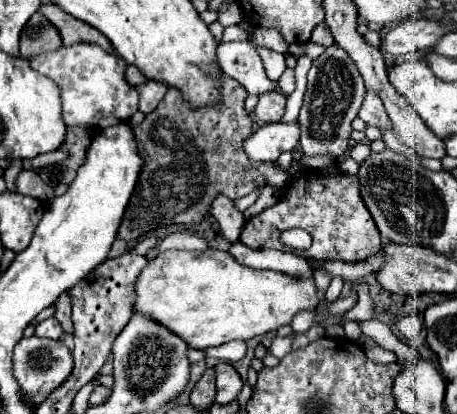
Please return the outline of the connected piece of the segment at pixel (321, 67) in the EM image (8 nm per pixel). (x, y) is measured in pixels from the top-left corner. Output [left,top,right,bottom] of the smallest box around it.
[298,46,364,158]

